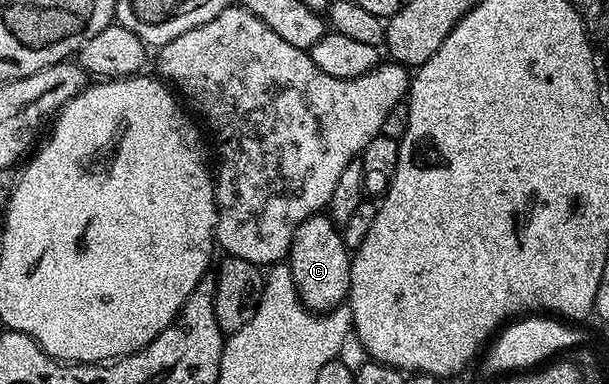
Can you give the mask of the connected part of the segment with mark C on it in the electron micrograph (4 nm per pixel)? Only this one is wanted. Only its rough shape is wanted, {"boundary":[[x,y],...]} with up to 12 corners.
{"boundary":[[314,214],[288,265],[302,303],[334,310],[350,293],[341,229]]}

